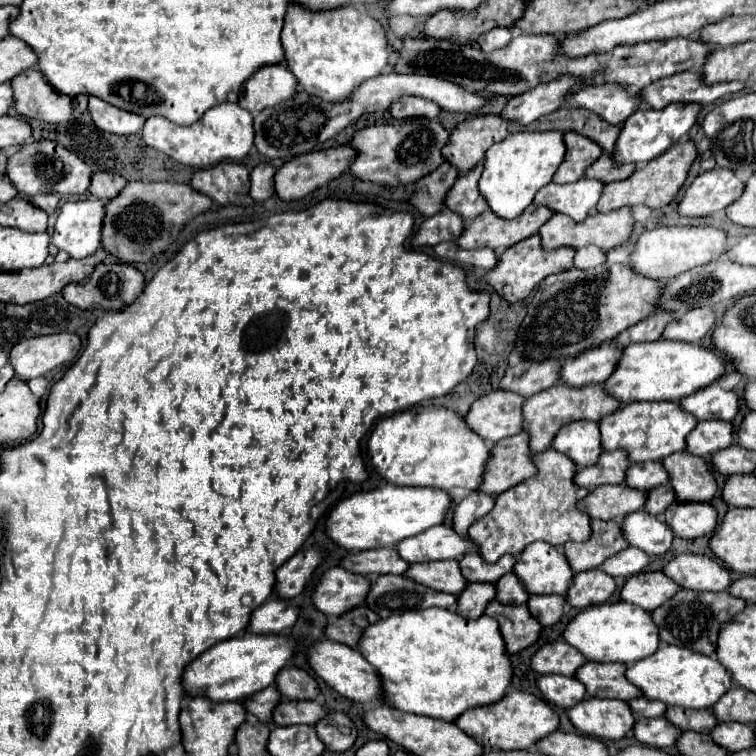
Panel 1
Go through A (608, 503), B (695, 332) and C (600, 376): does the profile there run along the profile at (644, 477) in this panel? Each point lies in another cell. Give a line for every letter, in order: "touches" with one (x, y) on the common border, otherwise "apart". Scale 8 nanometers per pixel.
A: touches (635, 488)
B: apart
C: apart

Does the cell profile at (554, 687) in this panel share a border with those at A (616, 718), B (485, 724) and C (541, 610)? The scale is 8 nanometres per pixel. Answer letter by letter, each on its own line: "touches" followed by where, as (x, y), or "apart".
A: touches (577, 703)
B: touches (548, 702)
C: apart

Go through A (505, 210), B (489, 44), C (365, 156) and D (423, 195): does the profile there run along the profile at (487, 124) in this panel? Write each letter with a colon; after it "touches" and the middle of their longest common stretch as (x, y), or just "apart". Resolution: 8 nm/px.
A: touches (494, 144)
B: apart
C: touches (445, 145)
D: touches (452, 165)

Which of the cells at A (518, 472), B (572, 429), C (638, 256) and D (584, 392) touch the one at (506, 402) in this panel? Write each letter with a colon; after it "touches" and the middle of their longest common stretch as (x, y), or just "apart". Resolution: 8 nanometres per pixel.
A: touches (506, 436)
B: apart
C: apart
D: touches (522, 414)

